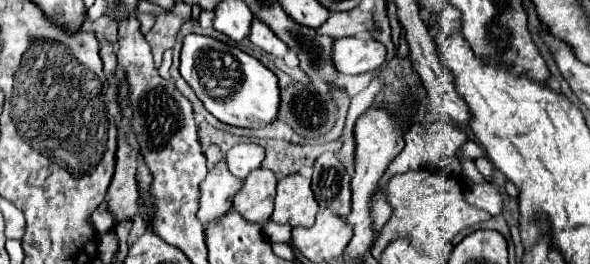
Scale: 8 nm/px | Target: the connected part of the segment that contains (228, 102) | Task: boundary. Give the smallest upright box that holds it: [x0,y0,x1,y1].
[180,33,278,129]

